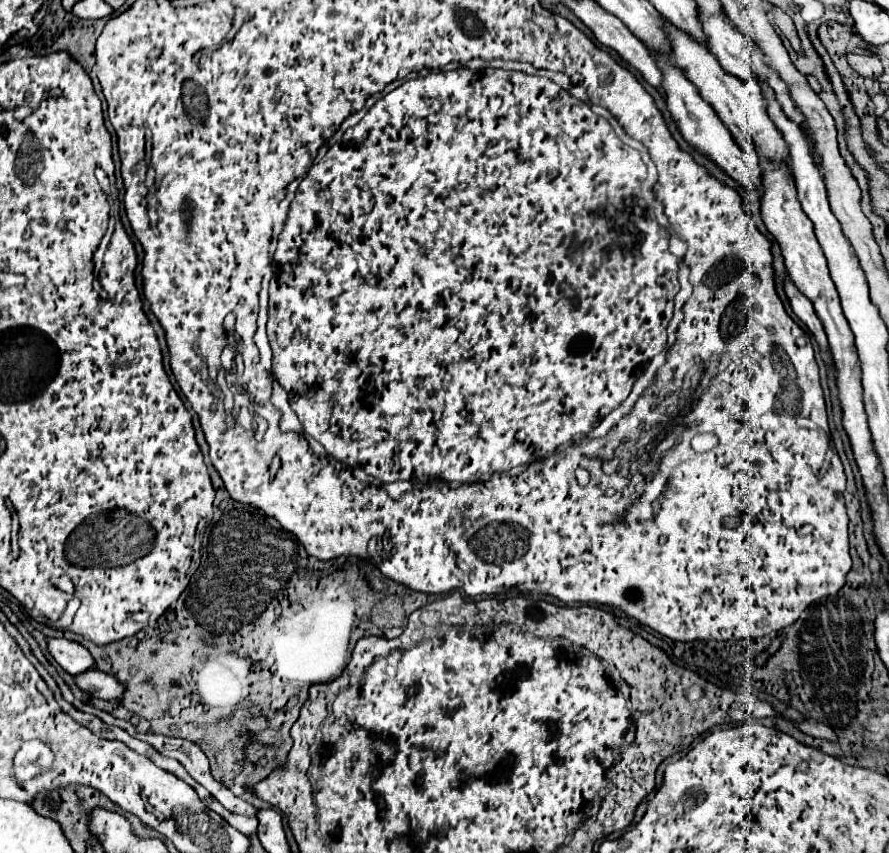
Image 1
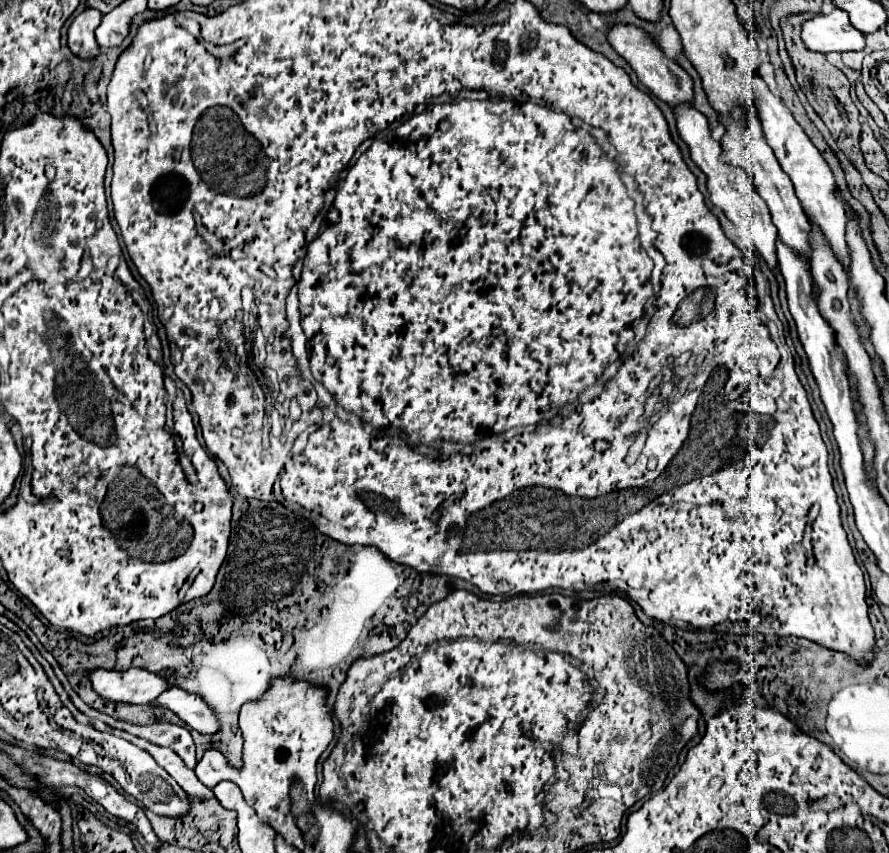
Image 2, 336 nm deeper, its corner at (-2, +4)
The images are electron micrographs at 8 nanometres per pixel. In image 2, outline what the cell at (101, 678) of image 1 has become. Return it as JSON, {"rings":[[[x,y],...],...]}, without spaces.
{"rings":[[[171,685],[167,691],[163,691],[163,695],[159,695],[153,705],[171,709],[183,723],[199,733],[209,735],[219,729],[215,713],[207,707],[207,703],[199,695],[187,693],[177,685]]]}

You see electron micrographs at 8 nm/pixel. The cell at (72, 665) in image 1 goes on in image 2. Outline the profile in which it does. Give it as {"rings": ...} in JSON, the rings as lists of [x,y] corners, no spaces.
{"rings":[[[91,669],[89,681],[93,691],[107,699],[107,701],[121,701],[121,703],[137,703],[147,705],[159,693],[163,693],[169,683],[145,669],[129,669],[129,671],[115,671],[115,669]]]}

